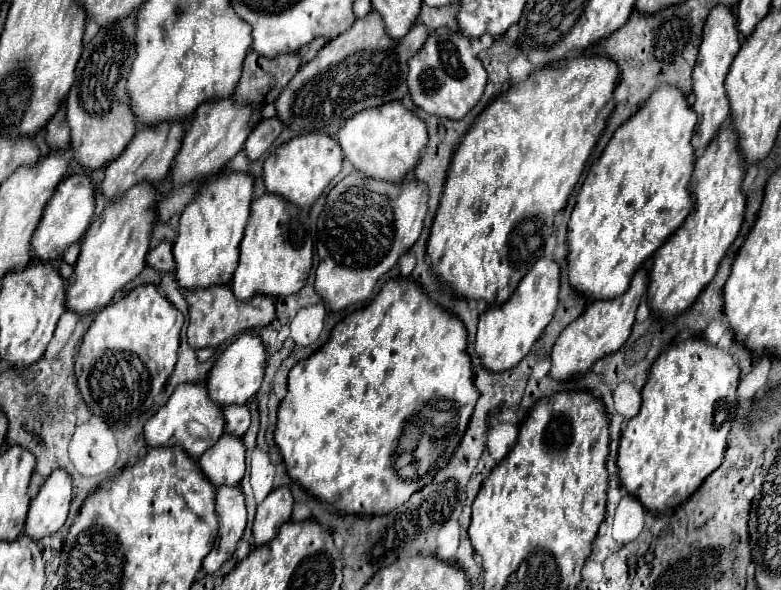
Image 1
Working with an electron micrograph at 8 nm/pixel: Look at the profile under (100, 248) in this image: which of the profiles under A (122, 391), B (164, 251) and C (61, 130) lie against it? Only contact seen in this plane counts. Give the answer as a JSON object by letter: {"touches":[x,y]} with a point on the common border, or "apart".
{"A":{"touches":[106,305]},"B":{"touches":[146,257]},"C":"apart"}

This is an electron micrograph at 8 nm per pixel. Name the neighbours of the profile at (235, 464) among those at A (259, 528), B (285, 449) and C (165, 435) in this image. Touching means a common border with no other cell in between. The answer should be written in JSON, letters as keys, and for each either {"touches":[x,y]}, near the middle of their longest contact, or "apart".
{"A":"apart","B":"apart","C":{"touches":[210,447]}}

